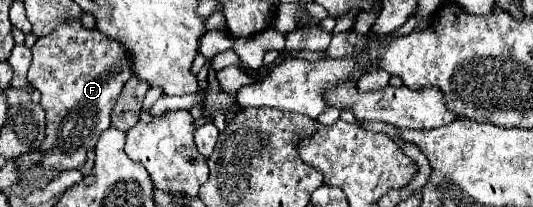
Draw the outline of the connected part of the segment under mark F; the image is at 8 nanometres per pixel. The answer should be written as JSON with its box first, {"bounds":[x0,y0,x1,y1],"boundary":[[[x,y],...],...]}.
{"bounds":[28,20,132,172],"boundary":[[[80,20],[60,24],[52,34],[38,38],[38,42],[32,46],[32,54],[34,58],[28,70],[28,82],[32,82],[42,92],[40,104],[46,110],[46,138],[38,148],[42,156],[38,168],[54,168],[58,172],[80,168],[86,162],[88,148],[94,148],[98,136],[110,126],[110,112],[116,104],[116,98],[124,82],[132,78],[128,54],[118,42],[108,40],[98,30],[82,28]]]}

